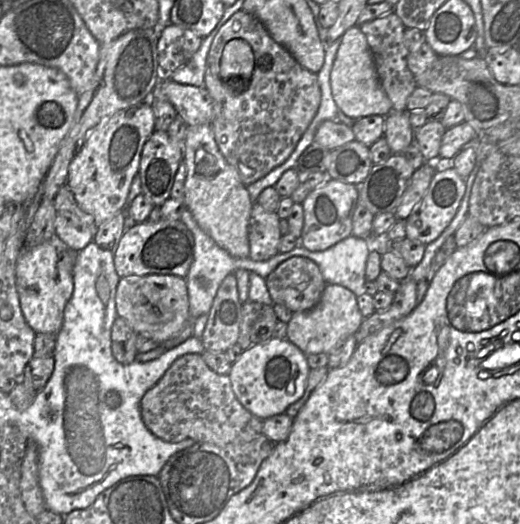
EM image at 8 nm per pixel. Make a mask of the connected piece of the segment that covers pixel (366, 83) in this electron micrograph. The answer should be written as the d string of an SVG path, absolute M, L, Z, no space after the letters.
M354 26L348 29L340 40L330 73L332 96L337 107L353 119L371 115L386 117L392 112L392 104L381 87L366 36L359 26Z

